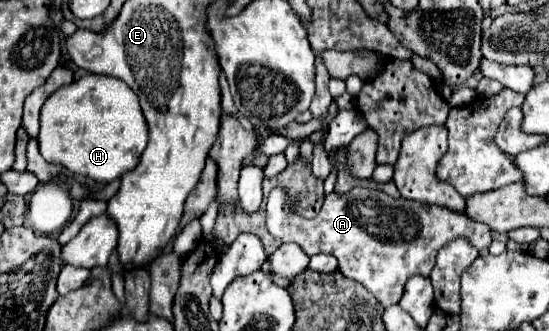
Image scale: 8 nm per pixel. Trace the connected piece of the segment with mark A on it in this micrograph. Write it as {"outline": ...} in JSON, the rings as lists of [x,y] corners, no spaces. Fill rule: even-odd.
{"outline":[[[276,186],[270,196],[268,196],[268,206],[266,206],[266,226],[270,230],[272,236],[280,238],[283,243],[298,244],[308,256],[314,254],[332,254],[338,260],[338,270],[346,276],[352,278],[356,282],[362,282],[376,300],[394,300],[398,302],[404,294],[404,284],[410,276],[428,276],[432,266],[434,266],[434,258],[438,254],[438,250],[450,242],[452,238],[464,236],[468,238],[478,250],[488,248],[492,242],[492,230],[476,220],[470,220],[466,214],[436,206],[436,204],[424,204],[424,202],[414,202],[414,200],[406,200],[406,198],[392,198],[386,192],[378,192],[378,190],[370,190],[370,188],[360,188],[354,186],[350,192],[332,192],[330,196],[326,196],[322,210],[316,218],[300,218],[296,212],[286,208],[286,190],[282,186]]]}

